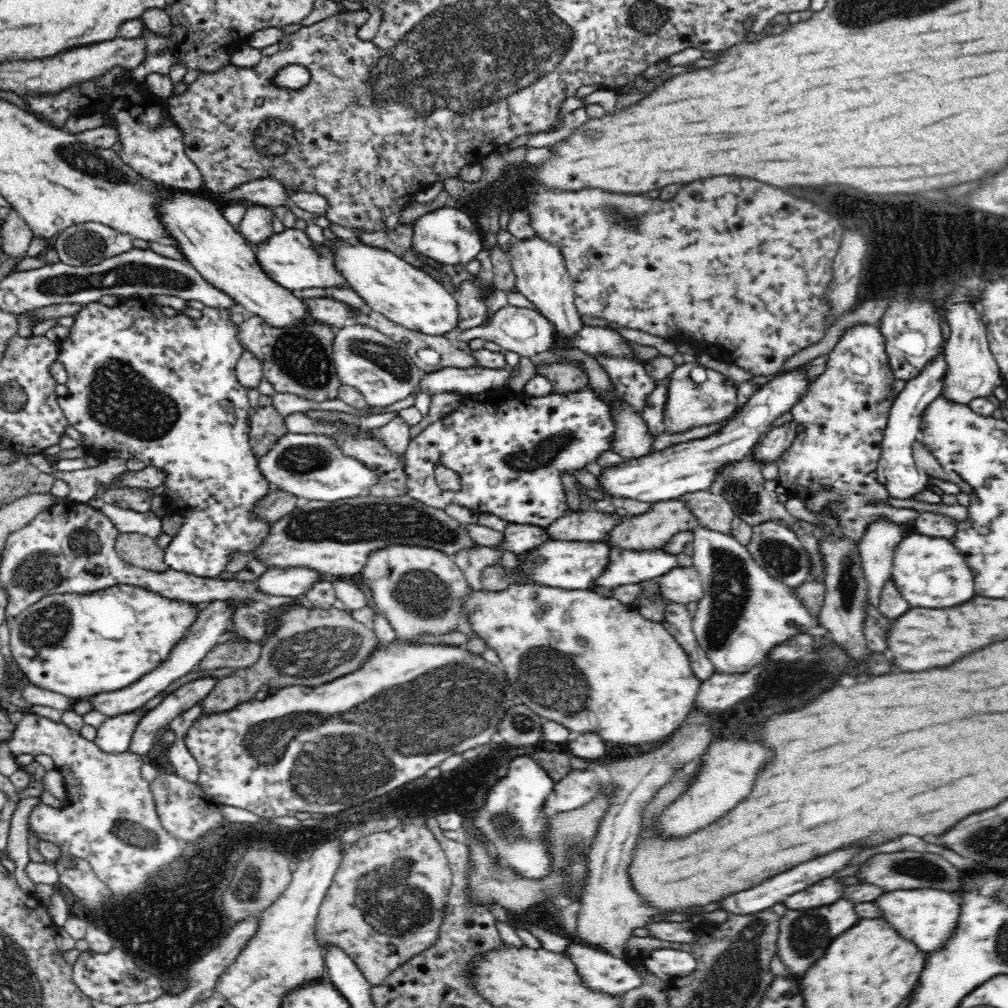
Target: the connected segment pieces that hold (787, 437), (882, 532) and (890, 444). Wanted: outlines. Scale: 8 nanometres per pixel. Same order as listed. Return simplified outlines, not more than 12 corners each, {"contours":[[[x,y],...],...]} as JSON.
{"contours":[[[794,418],[772,427],[754,455],[774,462],[792,446],[800,426]],[[886,518],[857,544],[870,602],[893,572],[904,524]],[[945,351],[906,382],[889,408],[875,470],[889,496],[929,485],[911,444],[921,410],[944,390]]]}

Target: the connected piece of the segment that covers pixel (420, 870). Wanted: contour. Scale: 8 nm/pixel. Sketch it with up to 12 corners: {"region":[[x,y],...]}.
{"region":[[419,819],[341,854],[314,925],[378,986],[438,942],[452,867]]}

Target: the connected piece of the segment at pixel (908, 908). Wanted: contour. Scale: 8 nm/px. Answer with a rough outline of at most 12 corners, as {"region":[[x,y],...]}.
{"region":[[944,890],[878,900],[886,920],[922,952],[944,950],[962,906]]}

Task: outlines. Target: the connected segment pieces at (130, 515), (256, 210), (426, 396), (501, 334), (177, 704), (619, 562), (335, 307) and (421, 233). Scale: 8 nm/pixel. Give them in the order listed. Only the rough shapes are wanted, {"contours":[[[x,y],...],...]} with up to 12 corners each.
{"contours":[[[87,504],[106,515],[118,533],[140,533],[158,541],[162,520],[106,504]],[[248,205],[238,232],[254,244],[274,234],[277,209]],[[510,368],[421,371],[414,406],[434,394],[481,393],[505,384]],[[509,305],[490,322],[456,326],[453,343],[483,338],[531,357],[561,338],[536,310]],[[198,677],[164,697],[137,722],[127,751],[150,752],[156,734],[214,690]],[[613,547],[590,589],[614,590],[658,580],[676,567],[661,550]],[[326,297],[305,298],[308,317],[337,329],[356,324],[357,309]],[[458,207],[414,221],[412,250],[440,266],[467,266],[484,235]]]}

